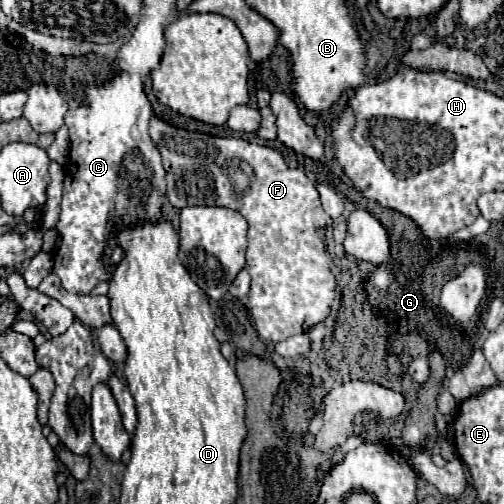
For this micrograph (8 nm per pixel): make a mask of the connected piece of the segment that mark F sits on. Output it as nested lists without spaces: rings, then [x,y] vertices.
[[[151,118],[149,134],[161,152],[163,168],[167,170],[167,198],[175,208],[185,206],[223,206],[237,210],[249,224],[247,232],[247,262],[245,268],[251,274],[249,314],[255,320],[255,328],[263,342],[281,342],[295,334],[309,332],[315,324],[329,316],[331,302],[335,298],[335,278],[329,270],[325,244],[319,230],[331,224],[331,218],[323,212],[319,192],[303,170],[289,168],[283,156],[267,146],[251,144],[241,138],[217,138],[199,132],[187,132],[169,126],[159,118]]]

